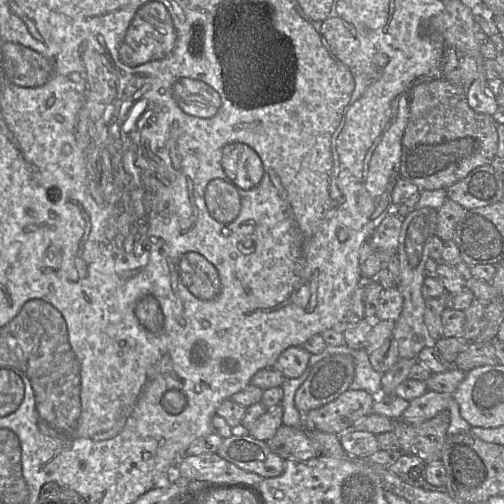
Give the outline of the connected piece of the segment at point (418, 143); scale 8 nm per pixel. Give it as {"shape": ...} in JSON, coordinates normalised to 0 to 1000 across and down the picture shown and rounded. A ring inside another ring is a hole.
{"shape":[[[863,155],[819,169],[810,183],[810,198],[812,238],[798,274],[794,351],[823,367],[831,379],[887,377],[940,335],[972,327],[984,312],[986,244],[976,230],[933,214],[921,171],[899,171],[881,155]]]}

